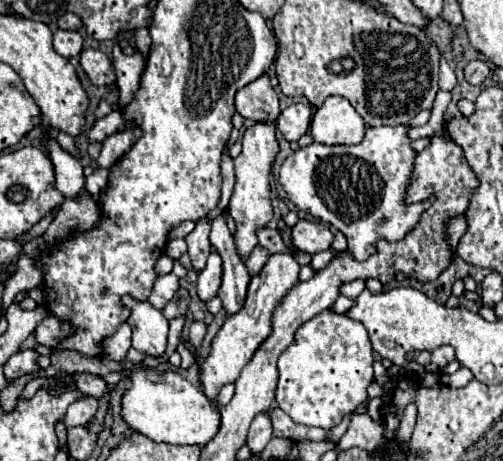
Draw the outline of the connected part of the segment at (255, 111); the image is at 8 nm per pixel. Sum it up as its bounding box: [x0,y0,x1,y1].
[236,73,278,123]

